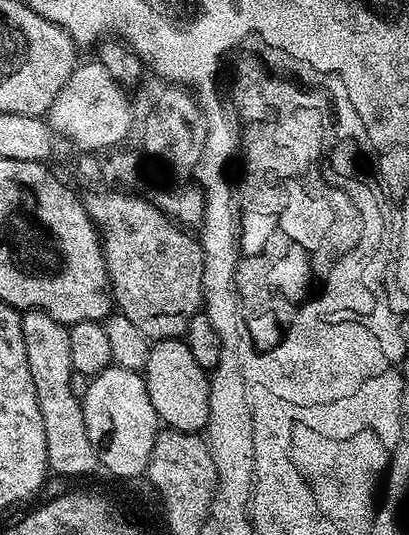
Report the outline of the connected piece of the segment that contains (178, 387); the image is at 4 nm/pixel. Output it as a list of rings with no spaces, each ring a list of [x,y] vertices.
[[[185,339],[155,340],[150,345],[148,362],[144,369],[148,398],[152,398],[152,410],[166,428],[181,432],[201,433],[208,422],[208,398],[210,378],[207,369],[192,358]]]

